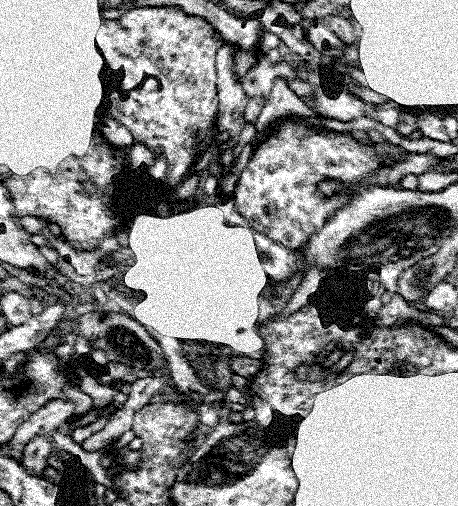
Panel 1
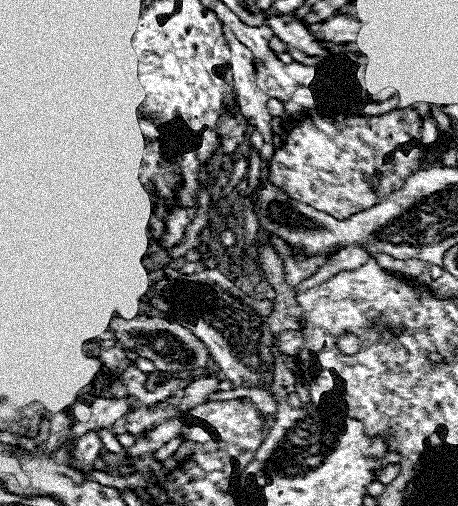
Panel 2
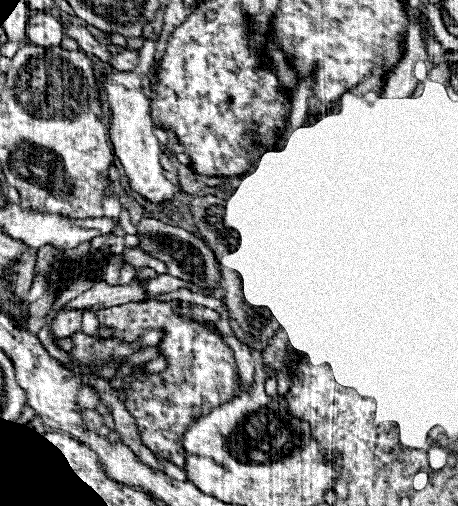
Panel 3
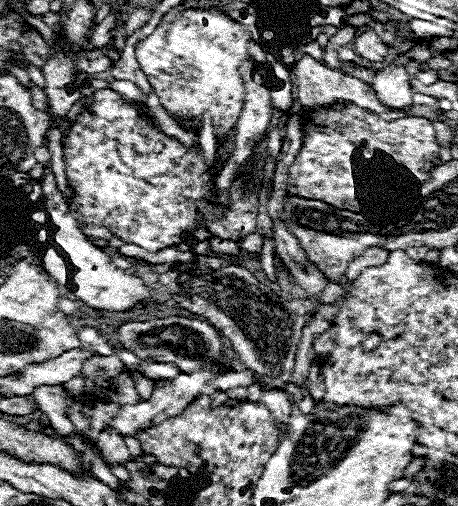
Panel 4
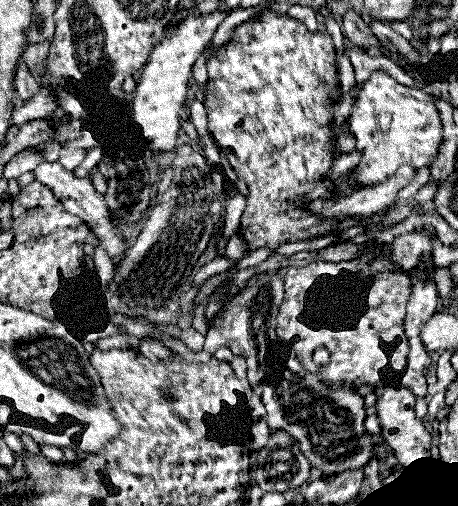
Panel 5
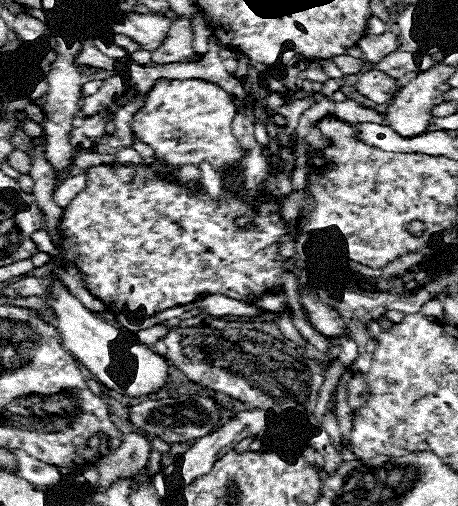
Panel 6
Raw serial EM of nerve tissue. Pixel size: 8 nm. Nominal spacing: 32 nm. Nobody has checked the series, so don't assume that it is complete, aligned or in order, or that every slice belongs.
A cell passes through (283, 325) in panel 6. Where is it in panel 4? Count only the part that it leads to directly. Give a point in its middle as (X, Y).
(268, 255)

